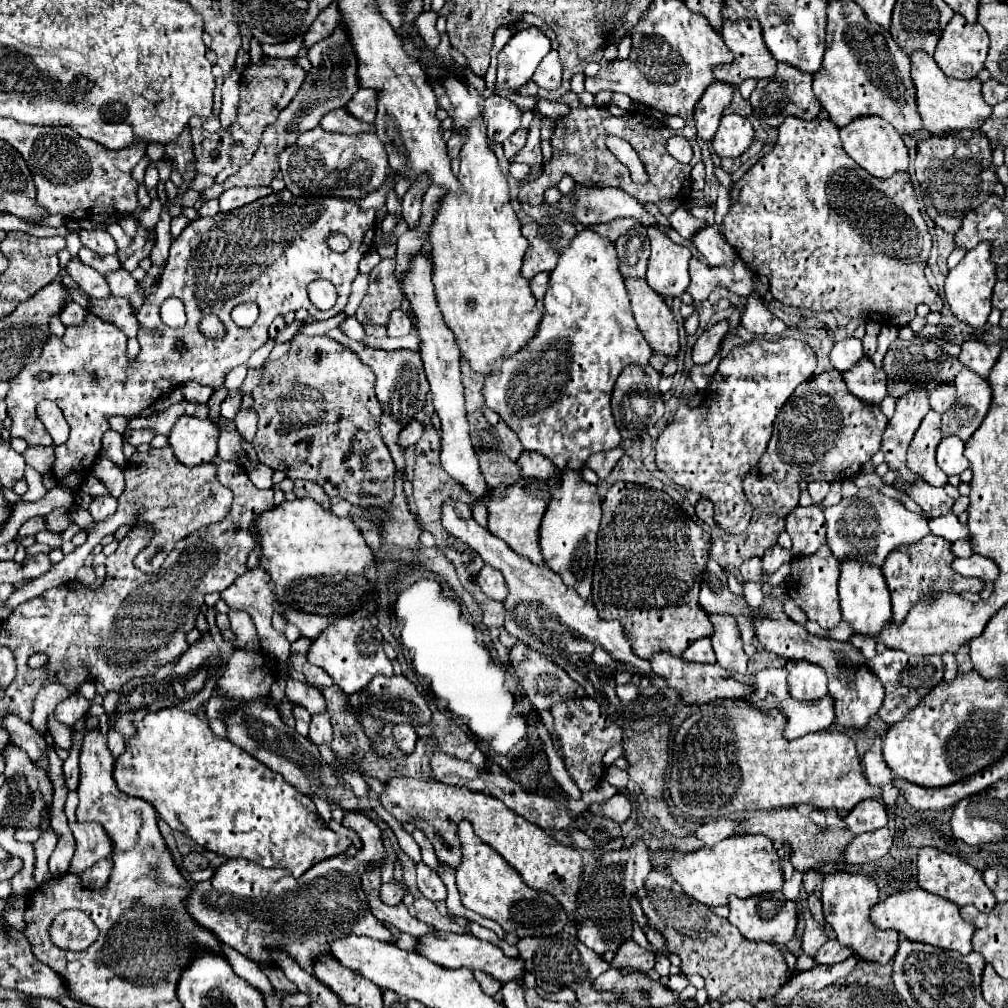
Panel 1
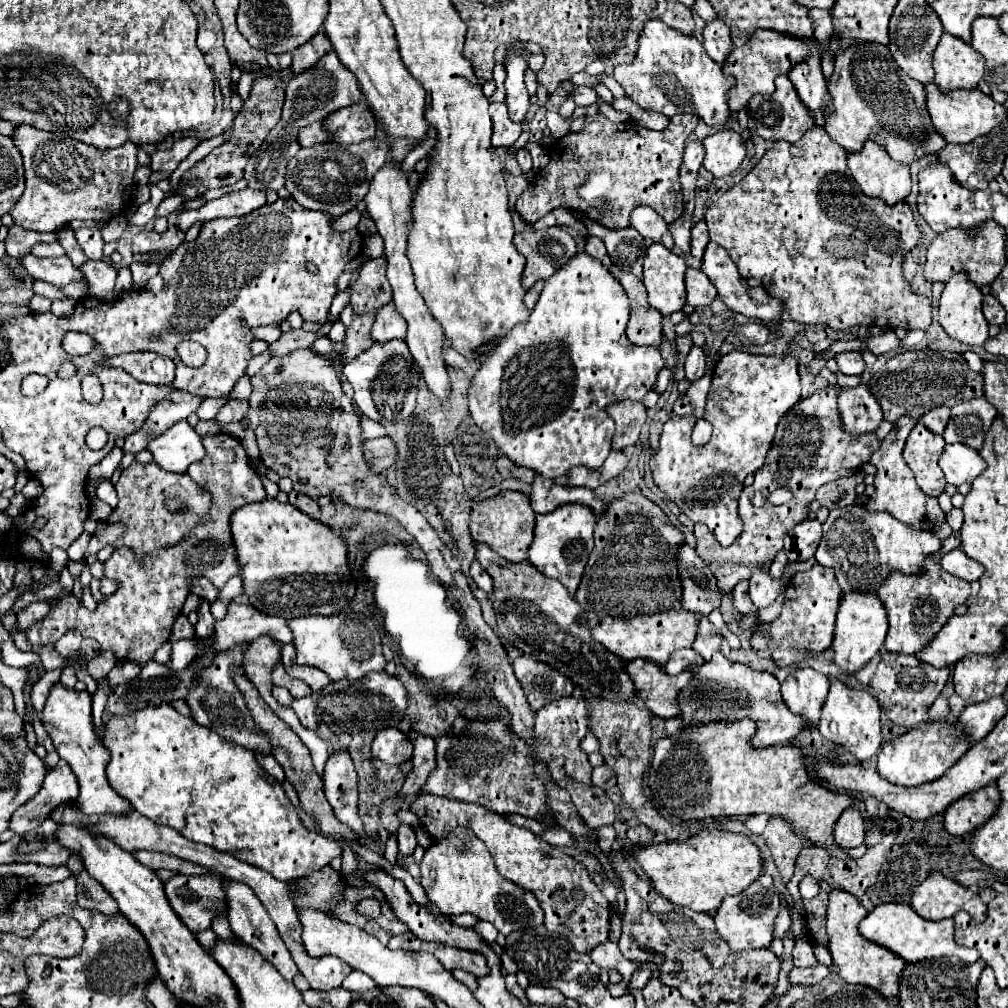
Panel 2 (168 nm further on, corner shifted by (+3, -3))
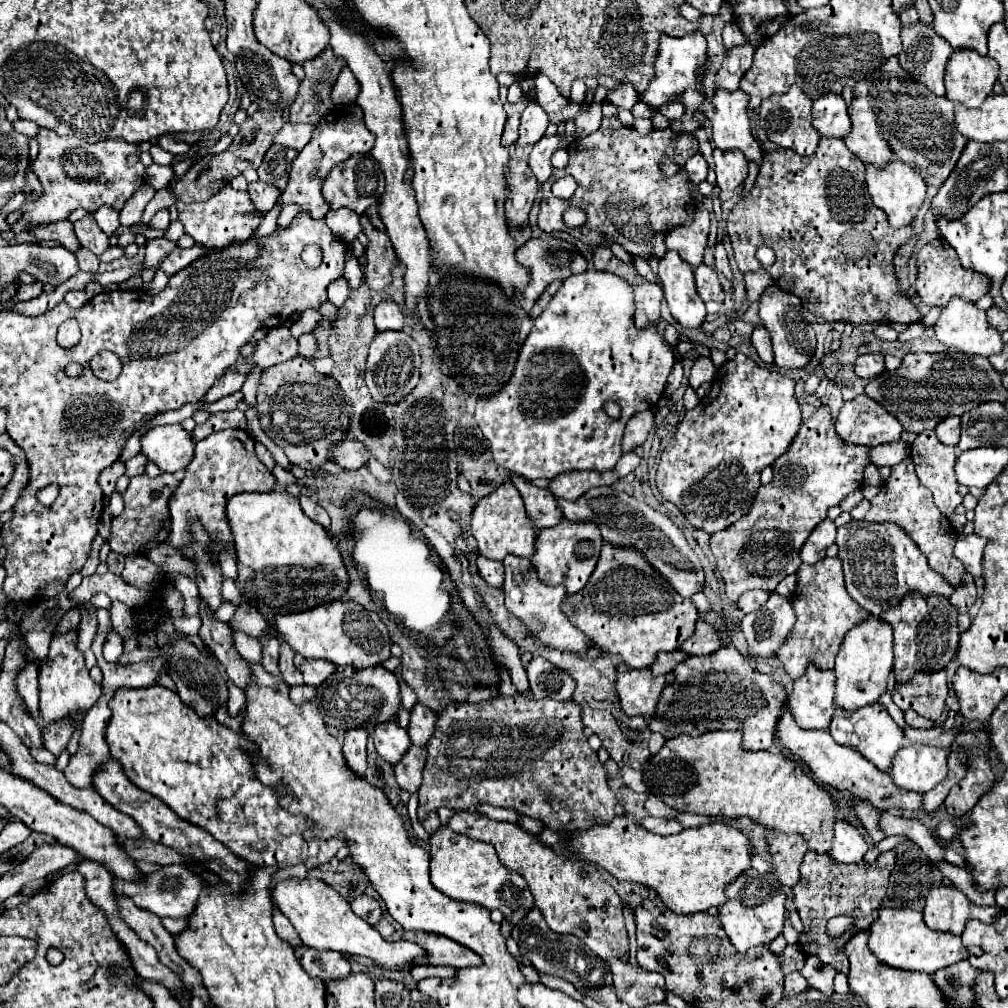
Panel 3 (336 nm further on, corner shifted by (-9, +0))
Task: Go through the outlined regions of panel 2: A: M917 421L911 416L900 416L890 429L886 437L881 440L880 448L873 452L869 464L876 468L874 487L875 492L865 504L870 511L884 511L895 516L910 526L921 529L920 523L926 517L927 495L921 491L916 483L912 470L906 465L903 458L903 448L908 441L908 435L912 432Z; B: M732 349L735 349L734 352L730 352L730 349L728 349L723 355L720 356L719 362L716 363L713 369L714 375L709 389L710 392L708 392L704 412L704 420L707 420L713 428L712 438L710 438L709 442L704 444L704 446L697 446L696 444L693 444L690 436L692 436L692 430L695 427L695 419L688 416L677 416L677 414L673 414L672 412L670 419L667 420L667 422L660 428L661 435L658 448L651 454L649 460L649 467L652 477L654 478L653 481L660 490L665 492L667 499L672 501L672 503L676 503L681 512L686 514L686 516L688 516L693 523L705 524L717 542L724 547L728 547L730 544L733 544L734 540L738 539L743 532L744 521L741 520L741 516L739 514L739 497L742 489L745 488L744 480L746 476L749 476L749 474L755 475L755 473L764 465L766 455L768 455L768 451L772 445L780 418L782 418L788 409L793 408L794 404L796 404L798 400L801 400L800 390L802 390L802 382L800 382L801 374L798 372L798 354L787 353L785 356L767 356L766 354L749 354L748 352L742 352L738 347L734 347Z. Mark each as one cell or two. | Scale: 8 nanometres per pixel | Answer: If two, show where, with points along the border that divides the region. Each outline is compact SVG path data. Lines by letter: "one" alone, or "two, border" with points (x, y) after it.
A: one
B: one

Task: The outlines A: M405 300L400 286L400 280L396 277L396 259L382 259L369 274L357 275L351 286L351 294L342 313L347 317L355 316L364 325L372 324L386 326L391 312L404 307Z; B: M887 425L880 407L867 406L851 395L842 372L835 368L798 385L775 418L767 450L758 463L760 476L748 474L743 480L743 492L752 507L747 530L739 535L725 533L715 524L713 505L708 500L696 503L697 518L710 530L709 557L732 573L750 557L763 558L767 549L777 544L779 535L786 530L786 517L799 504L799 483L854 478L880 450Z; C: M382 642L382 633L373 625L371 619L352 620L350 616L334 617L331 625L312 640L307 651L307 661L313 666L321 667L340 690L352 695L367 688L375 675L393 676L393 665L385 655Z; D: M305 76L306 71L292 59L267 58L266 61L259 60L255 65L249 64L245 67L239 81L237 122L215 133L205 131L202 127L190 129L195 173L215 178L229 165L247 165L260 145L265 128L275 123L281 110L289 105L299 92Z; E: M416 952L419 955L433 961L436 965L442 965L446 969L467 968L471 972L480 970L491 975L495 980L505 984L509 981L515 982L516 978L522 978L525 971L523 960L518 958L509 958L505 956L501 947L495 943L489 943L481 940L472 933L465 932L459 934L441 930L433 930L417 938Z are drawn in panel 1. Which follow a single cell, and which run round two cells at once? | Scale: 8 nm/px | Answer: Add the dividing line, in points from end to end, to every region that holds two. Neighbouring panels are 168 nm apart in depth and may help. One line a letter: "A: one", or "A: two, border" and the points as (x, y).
A: two, border (368, 274), (366, 292), (362, 296), (354, 314)
B: one
C: one
D: one
E: one

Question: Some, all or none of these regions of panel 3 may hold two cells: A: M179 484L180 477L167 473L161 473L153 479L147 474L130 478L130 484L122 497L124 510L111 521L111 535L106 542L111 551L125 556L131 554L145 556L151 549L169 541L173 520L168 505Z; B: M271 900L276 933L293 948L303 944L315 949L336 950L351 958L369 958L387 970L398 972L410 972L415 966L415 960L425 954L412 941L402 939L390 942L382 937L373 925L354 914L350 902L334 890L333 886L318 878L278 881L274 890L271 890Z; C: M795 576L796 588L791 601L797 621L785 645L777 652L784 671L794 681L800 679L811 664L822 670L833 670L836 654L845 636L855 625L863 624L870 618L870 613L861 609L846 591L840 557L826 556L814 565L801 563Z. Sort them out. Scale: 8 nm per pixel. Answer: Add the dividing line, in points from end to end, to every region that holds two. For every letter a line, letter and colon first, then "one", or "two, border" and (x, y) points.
A: one
B: two, border (273, 908), (275, 907), (284, 915), (303, 943)
C: one

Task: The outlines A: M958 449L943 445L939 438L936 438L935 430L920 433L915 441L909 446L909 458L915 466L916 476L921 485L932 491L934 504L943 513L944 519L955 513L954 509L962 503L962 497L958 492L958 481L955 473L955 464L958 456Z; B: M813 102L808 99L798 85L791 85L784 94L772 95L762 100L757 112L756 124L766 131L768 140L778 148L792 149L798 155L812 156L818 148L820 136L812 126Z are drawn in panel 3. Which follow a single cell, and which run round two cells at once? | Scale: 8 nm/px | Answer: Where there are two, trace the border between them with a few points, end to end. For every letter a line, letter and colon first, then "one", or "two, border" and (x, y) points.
A: one
B: one

